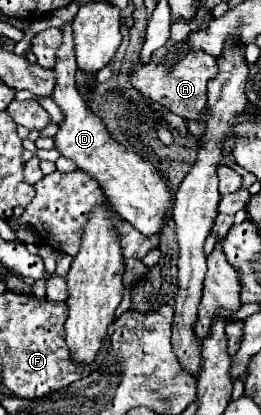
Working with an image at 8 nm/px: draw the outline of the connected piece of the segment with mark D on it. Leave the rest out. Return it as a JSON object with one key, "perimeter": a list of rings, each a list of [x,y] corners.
{"perimeter":[[[64,24],[62,28],[62,46],[56,50],[56,86],[54,86],[54,100],[62,108],[66,120],[60,124],[58,134],[54,136],[56,148],[62,156],[76,162],[76,166],[84,172],[88,172],[92,178],[98,180],[100,188],[104,190],[106,198],[110,200],[112,208],[130,222],[138,232],[142,232],[146,238],[160,236],[162,228],[168,220],[168,208],[170,204],[170,182],[168,178],[148,160],[144,160],[140,154],[134,154],[126,146],[114,142],[104,128],[102,120],[92,114],[92,110],[86,108],[86,102],[76,90],[74,74],[76,74],[76,56],[74,56],[74,32],[72,24]]]}

